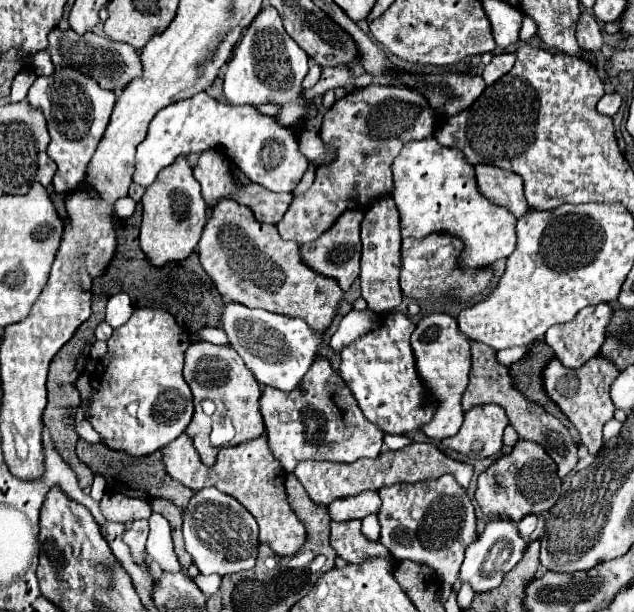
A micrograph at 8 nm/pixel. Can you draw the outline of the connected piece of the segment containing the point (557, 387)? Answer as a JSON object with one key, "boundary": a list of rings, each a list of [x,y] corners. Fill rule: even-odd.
{"boundary":[[[556,357],[550,359],[542,371],[542,385],[546,395],[562,409],[562,413],[570,419],[570,423],[578,429],[582,443],[586,445],[588,453],[596,455],[602,449],[602,427],[614,417],[614,405],[610,401],[610,395],[600,395],[608,387],[614,377],[618,375],[618,367],[614,361],[608,361],[606,357],[592,357],[588,363],[576,369],[566,369]]]}

